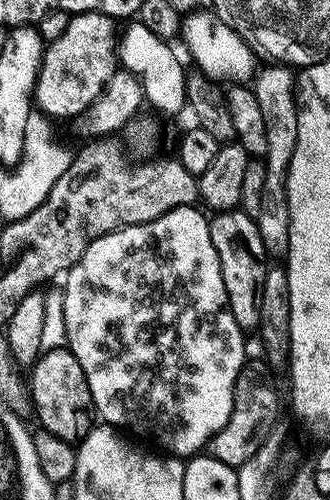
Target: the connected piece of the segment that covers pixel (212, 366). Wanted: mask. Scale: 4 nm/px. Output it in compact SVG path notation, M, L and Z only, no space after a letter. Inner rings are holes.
M199 207L175 208L162 218L154 218L145 224L128 224L124 228L115 228L102 238L90 242L86 246L86 254L78 258L73 268L68 269L63 277L64 285L64 317L66 318L66 348L72 352L89 383L92 395L92 407L95 415L100 416L105 425L117 429L129 428L140 436L149 436L156 444L161 444L165 453L177 458L191 458L201 450L207 449L208 443L219 437L222 426L232 418L234 406L234 386L240 371L244 369L245 329L234 322L234 314L230 314L230 306L226 298L226 286L222 282L222 266L218 262L218 250L214 250L214 242L210 242L209 217Z

